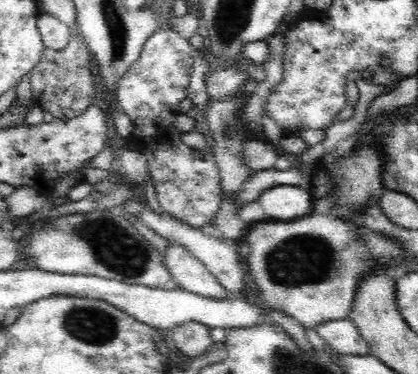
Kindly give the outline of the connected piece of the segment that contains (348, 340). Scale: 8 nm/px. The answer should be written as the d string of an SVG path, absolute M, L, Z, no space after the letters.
M348 318L319 324L316 331L340 355L367 356L370 353L369 344Z

